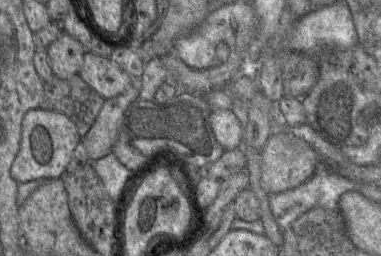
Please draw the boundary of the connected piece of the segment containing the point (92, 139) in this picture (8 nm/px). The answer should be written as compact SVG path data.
M138 80L122 94L106 99L92 127L81 141L89 155L89 161L110 154L118 139L124 115L129 106L139 98Z

